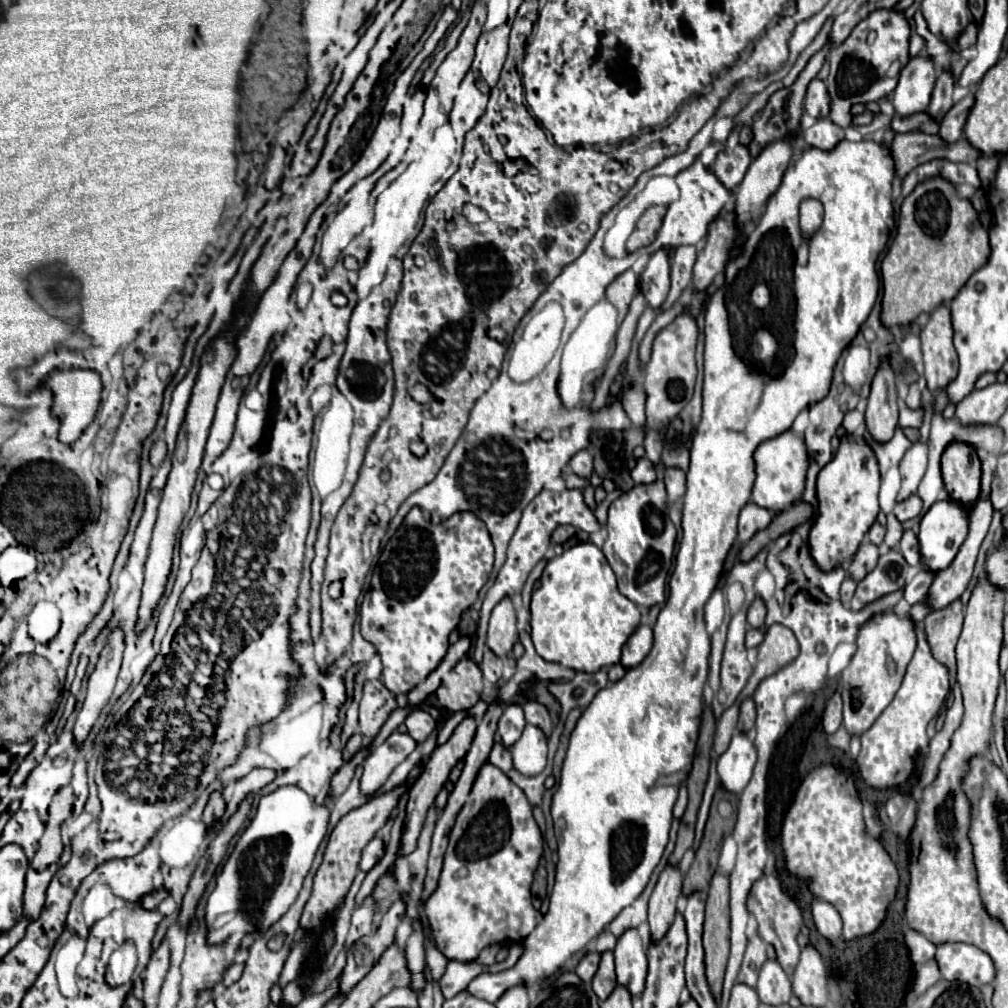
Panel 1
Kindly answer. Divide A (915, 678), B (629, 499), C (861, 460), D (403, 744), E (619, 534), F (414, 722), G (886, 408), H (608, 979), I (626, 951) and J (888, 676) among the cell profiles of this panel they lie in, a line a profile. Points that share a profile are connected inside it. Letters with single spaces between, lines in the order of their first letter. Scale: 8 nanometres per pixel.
A
B E
C
D
F
G
H
I
J

